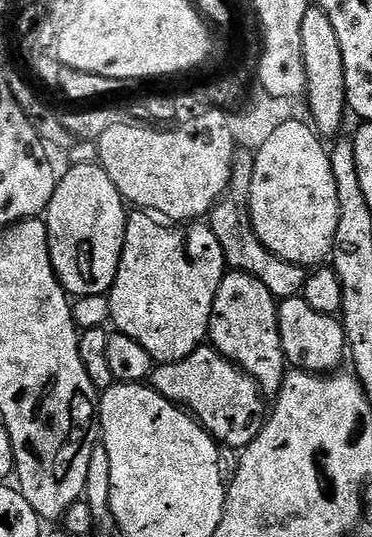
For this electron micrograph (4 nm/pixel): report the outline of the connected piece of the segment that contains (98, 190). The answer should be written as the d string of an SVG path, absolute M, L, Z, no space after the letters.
M98 162L76 163L68 166L68 171L58 176L55 192L45 212L47 236L49 237L49 257L53 261L55 276L68 296L107 295L117 277L121 253L125 245L125 229L129 214L128 204L123 195L109 181L109 173Z

